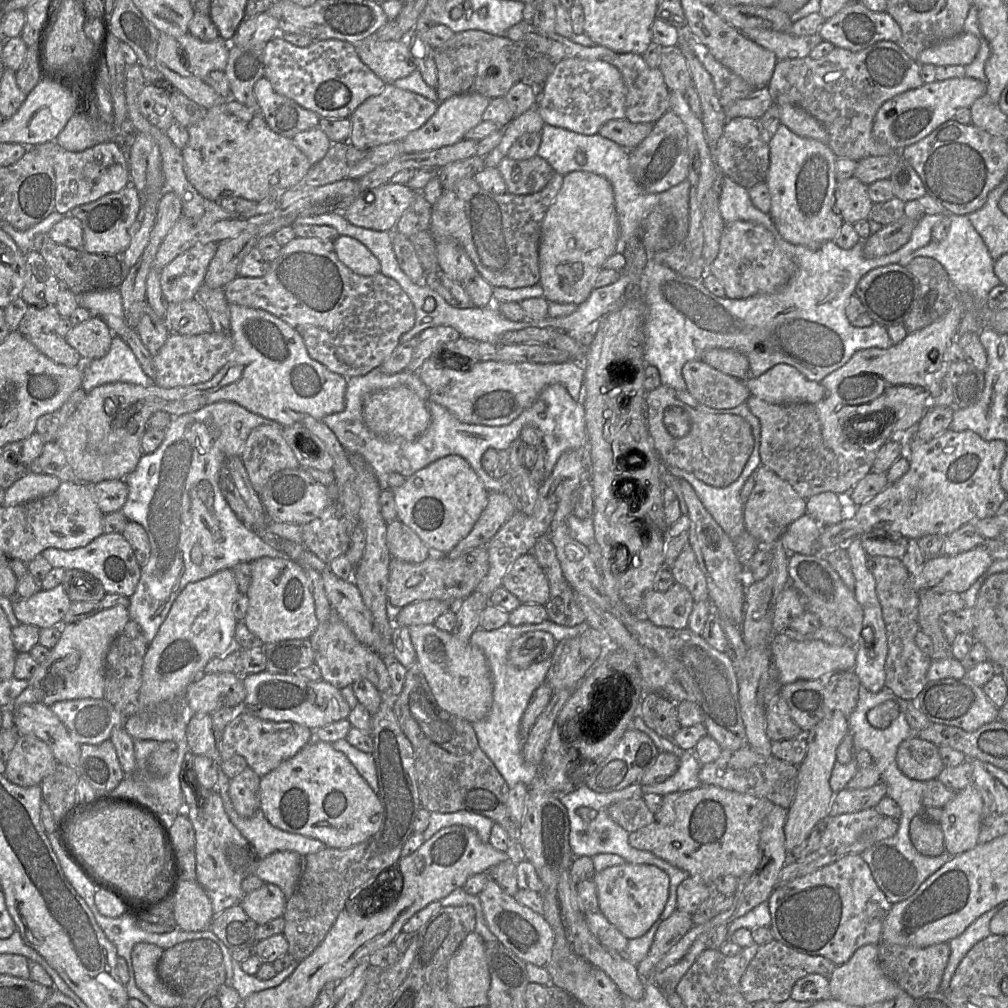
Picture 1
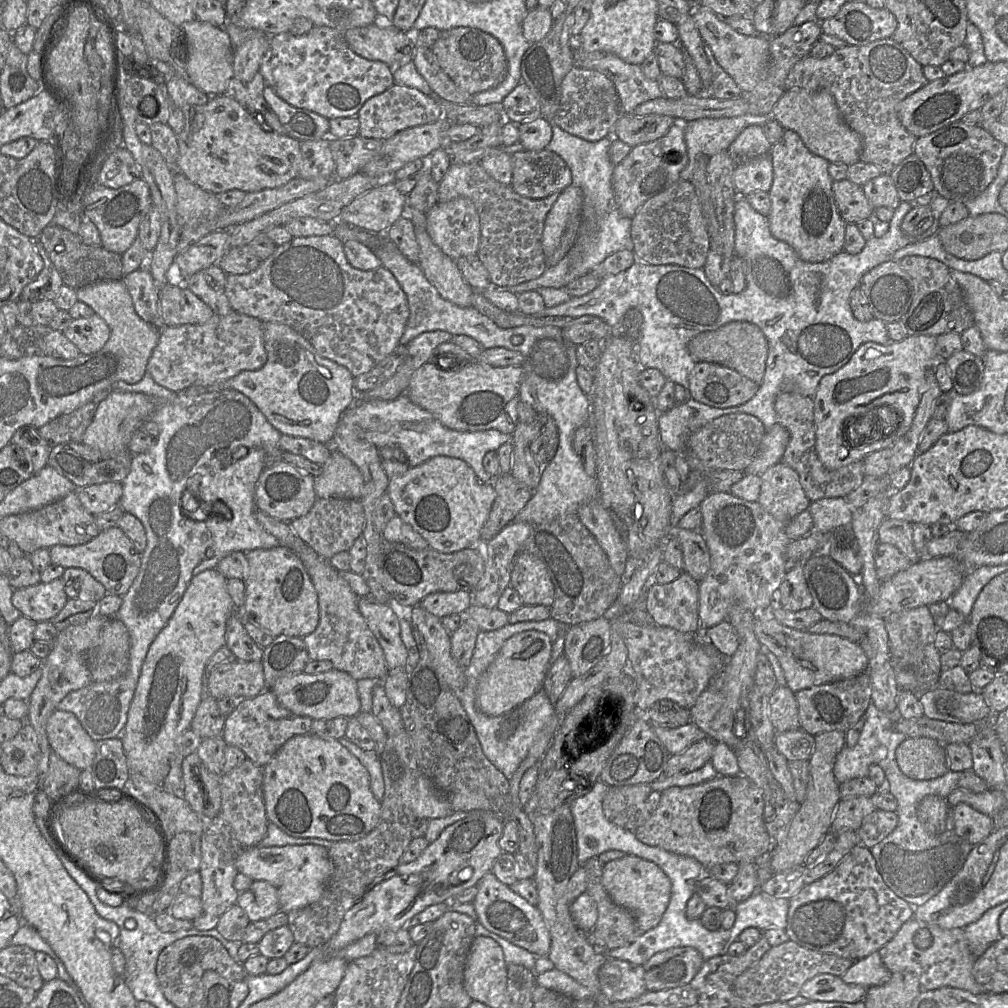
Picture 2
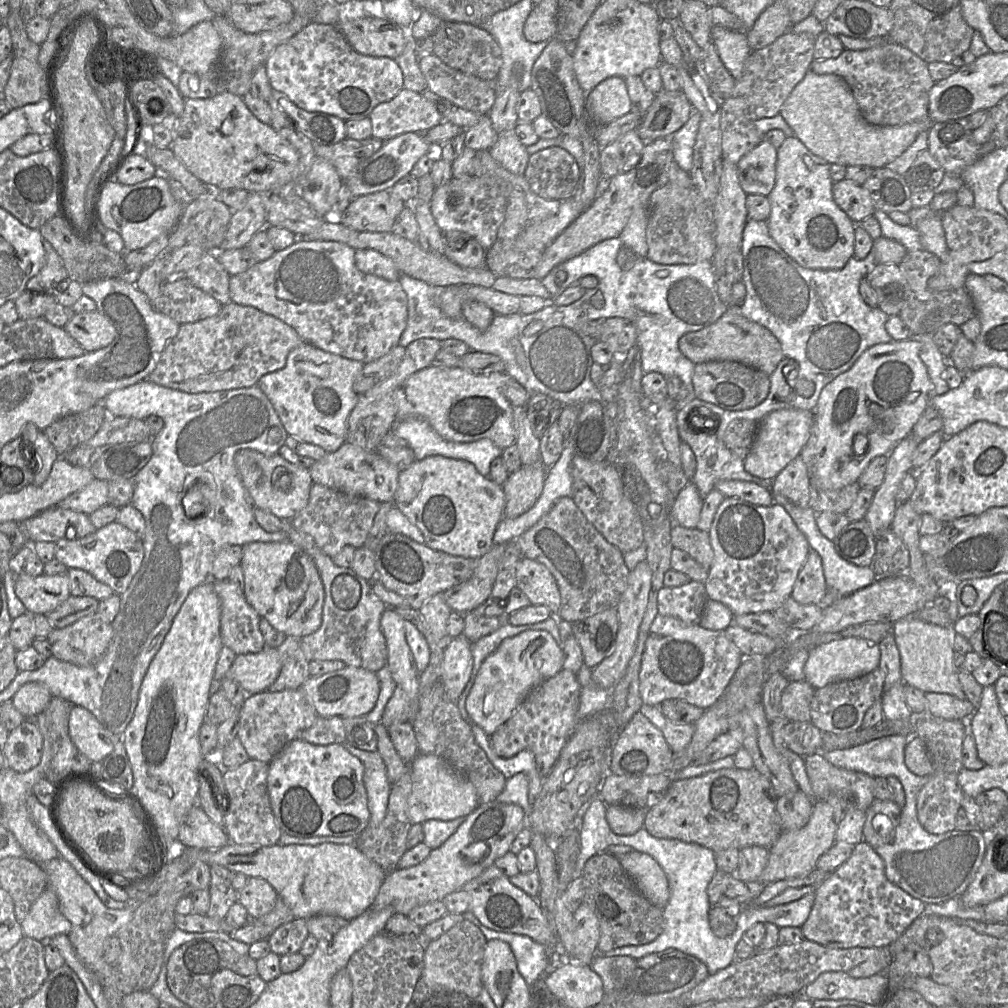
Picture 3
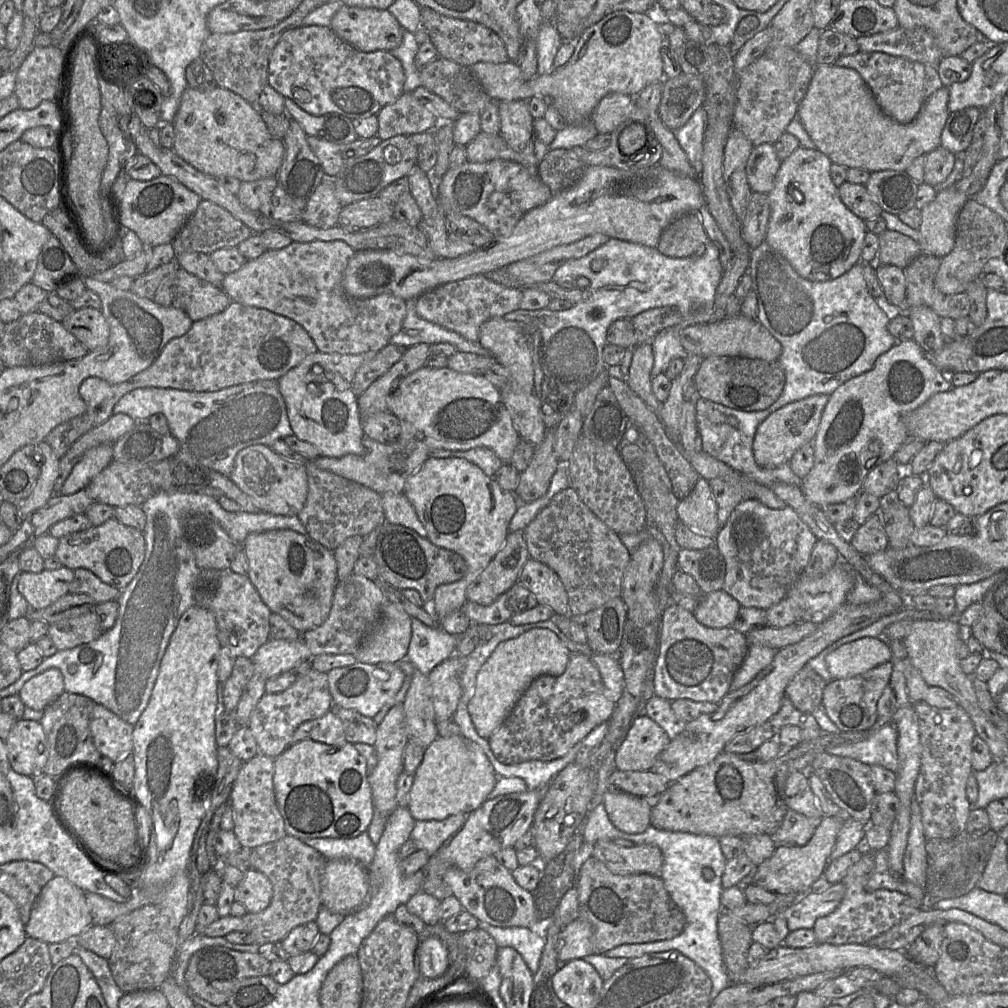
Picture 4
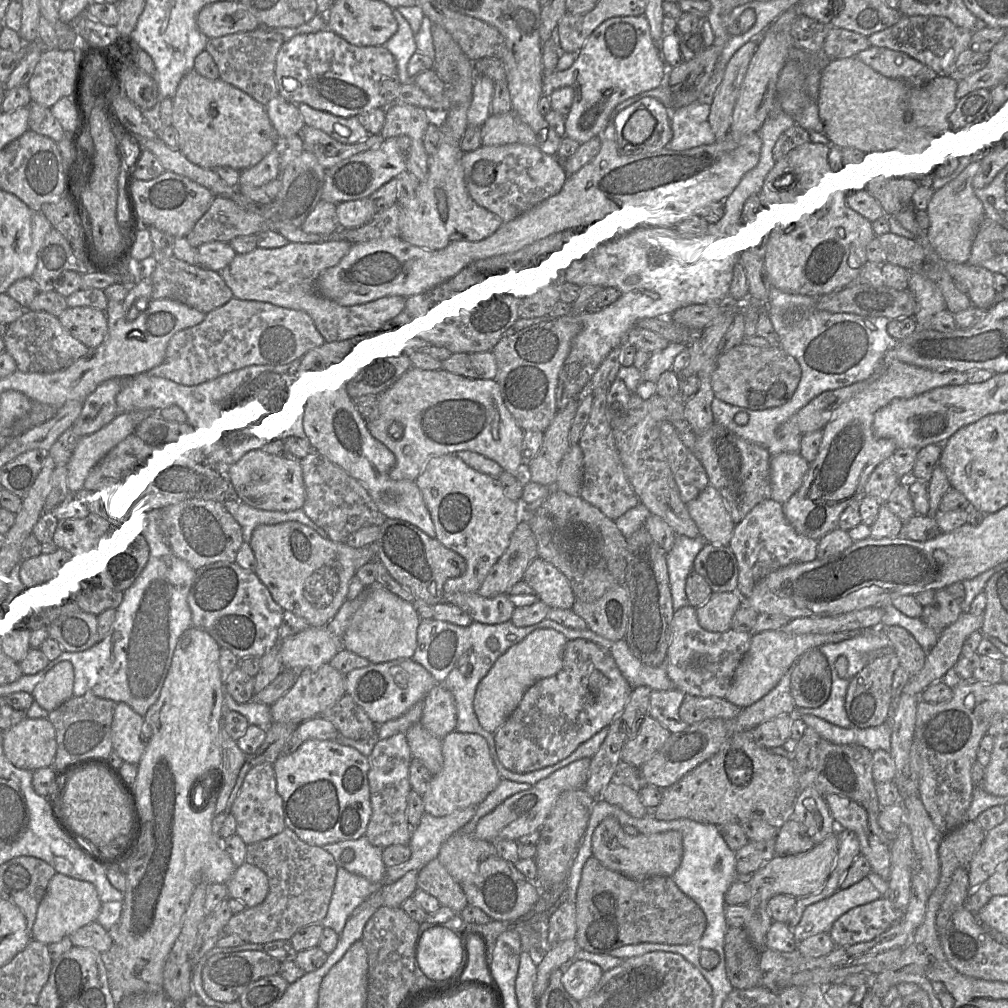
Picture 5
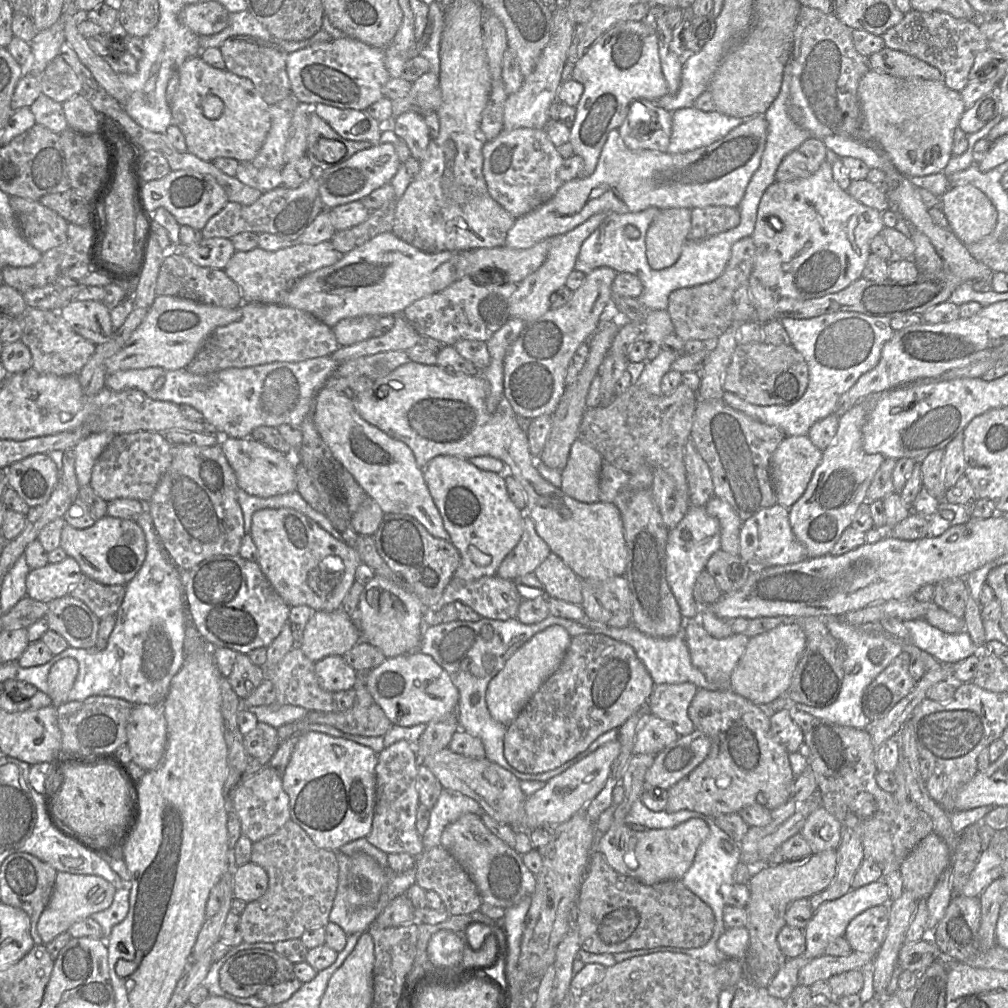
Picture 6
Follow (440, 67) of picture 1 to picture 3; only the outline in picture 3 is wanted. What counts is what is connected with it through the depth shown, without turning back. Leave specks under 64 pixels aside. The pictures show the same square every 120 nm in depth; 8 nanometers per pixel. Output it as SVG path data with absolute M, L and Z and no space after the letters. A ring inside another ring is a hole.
M443 21L432 37L433 54L447 66L488 82L497 78L503 63L502 52L497 41L485 29L470 23Z

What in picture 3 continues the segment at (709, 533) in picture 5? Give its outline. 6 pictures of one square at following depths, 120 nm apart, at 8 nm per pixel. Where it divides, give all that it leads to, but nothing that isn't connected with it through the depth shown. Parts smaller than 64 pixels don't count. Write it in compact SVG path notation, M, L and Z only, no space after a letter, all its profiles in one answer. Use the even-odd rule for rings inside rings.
M689 482L681 492L673 495L671 517L674 523L686 528L696 528L703 500L696 486Z

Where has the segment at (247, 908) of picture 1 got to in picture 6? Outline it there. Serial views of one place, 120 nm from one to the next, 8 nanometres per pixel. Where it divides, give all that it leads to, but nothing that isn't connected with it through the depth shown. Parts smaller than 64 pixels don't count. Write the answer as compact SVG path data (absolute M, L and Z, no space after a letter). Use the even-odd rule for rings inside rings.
M248 862L233 868L234 898L250 903L263 896L267 889L267 872L258 864Z

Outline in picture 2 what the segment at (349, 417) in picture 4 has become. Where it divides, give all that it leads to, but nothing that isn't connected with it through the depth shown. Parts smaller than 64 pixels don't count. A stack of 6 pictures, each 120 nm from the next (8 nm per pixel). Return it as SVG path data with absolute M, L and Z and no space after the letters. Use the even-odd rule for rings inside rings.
M276 322L263 323L267 361L258 370L245 370L210 386L191 386L177 394L236 390L248 397L283 435L330 442L344 412L353 405L354 376L347 368L320 356L302 335Z

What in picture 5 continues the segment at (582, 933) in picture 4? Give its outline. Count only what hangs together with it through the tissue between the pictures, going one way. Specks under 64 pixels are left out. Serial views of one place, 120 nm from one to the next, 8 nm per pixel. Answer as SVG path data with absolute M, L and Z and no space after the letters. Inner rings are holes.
M575 939L565 940L551 946L542 955L542 960L537 965L537 980L534 984L534 995L538 999L546 990L551 974L570 960L574 960L579 946Z

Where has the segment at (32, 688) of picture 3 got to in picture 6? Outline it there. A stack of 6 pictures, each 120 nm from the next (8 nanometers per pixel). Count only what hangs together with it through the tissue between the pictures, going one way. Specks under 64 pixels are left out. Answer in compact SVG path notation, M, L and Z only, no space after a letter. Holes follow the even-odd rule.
M72 657L58 660L49 670L47 683L48 695L52 705L59 707L67 701L67 696L75 683L78 674L78 662Z

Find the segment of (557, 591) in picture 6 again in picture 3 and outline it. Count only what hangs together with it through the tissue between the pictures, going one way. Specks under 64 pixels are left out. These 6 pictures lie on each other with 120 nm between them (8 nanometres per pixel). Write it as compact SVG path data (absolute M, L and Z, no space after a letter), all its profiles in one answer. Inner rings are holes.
M522 557L517 563L516 588L529 599L531 605L546 606L556 615L561 605L557 582L548 568L529 558Z

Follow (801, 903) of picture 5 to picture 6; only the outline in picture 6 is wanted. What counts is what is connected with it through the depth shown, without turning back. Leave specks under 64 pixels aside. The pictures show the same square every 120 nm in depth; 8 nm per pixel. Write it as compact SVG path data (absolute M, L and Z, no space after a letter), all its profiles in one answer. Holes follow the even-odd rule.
M843 829L837 849L837 872L832 883L823 891L809 898L815 912L824 902L838 899L851 890L852 879L864 860L864 848L858 836L849 829Z

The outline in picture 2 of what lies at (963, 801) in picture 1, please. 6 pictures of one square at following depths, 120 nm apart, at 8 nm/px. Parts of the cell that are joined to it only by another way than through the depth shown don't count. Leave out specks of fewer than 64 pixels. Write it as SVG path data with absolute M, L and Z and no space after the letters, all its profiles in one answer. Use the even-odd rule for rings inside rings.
M958 803L953 806L951 816L953 819L951 830L973 845L981 843L995 831L991 817L966 803Z

